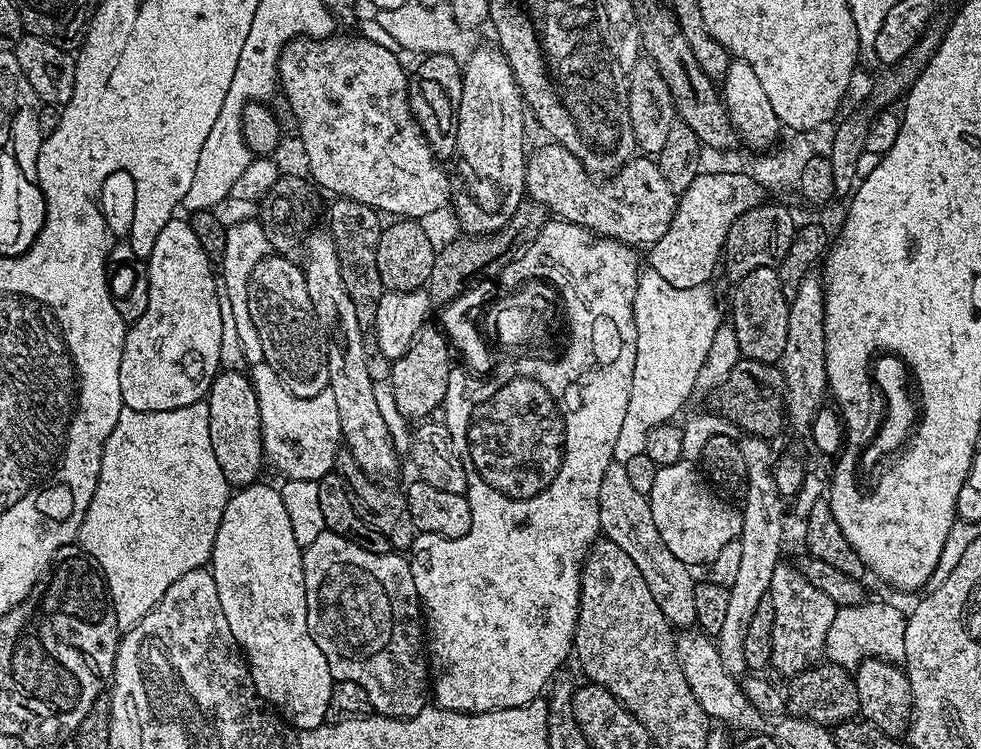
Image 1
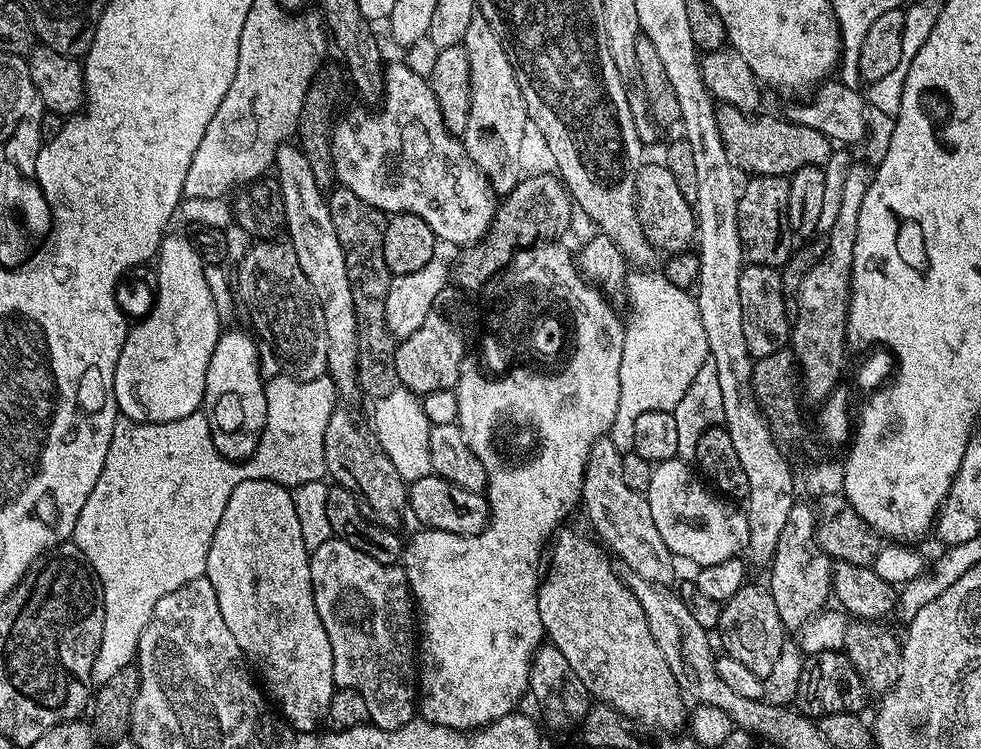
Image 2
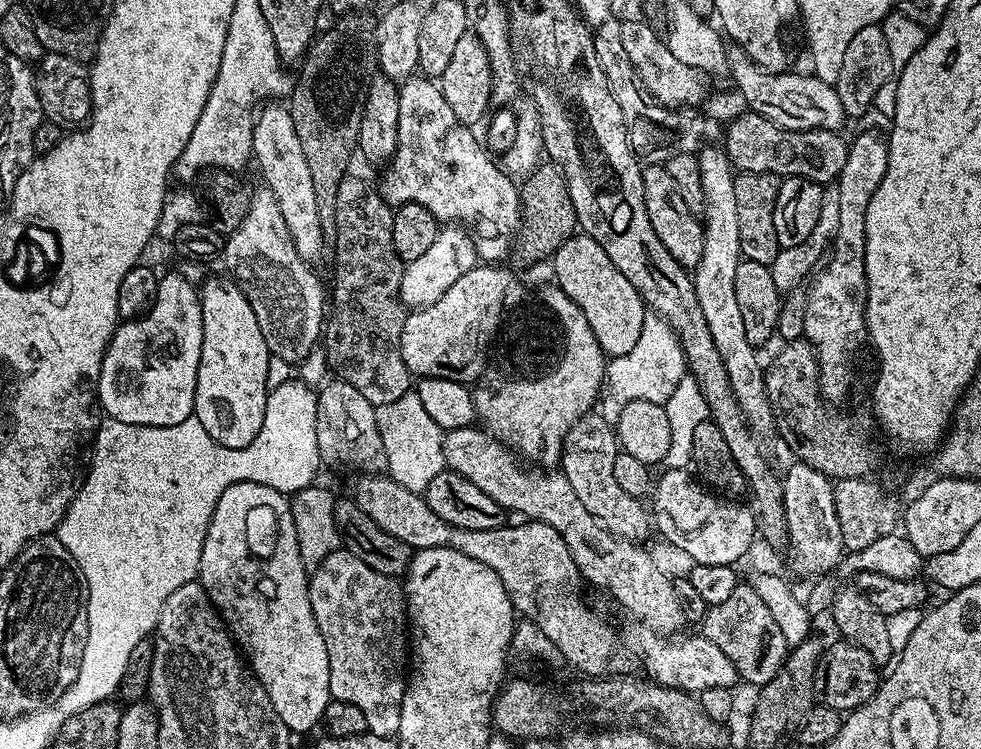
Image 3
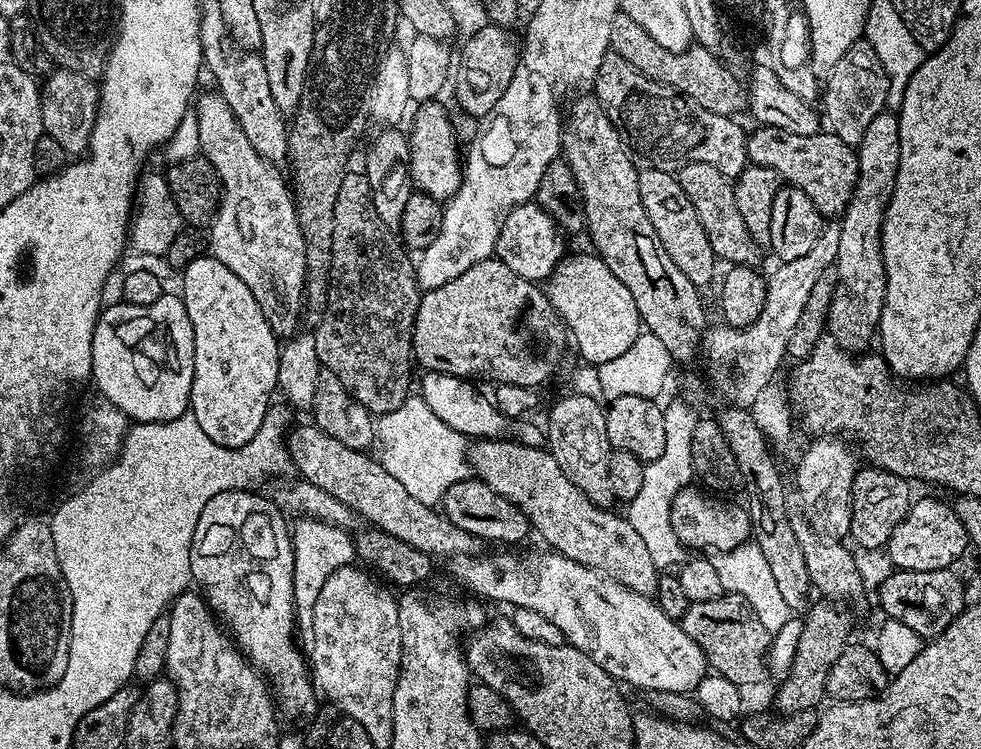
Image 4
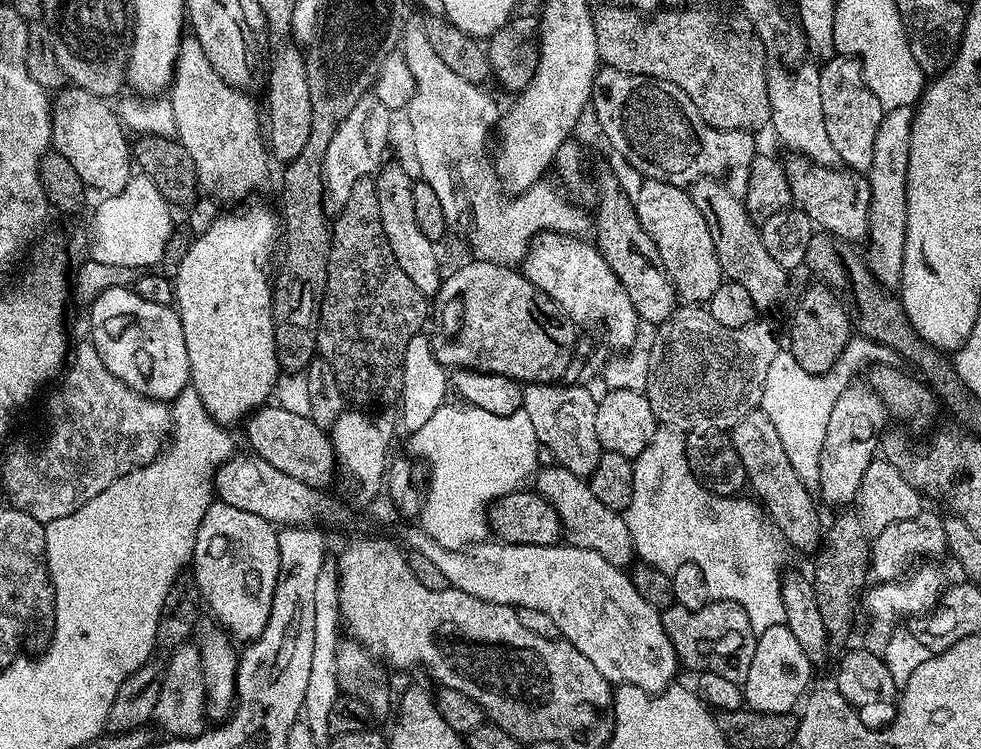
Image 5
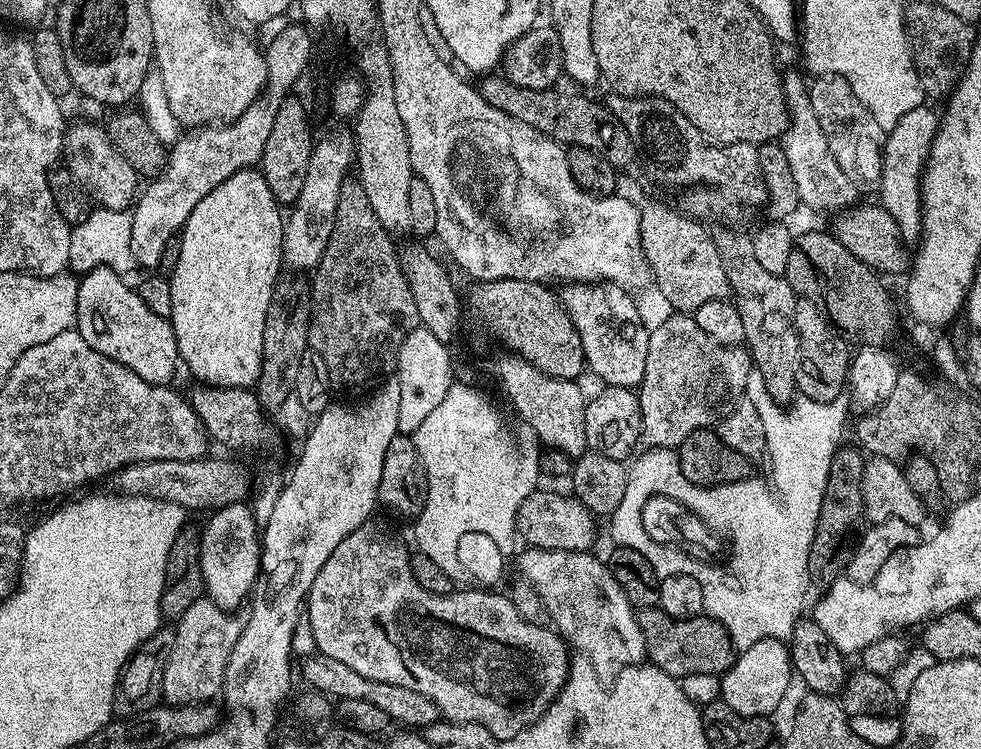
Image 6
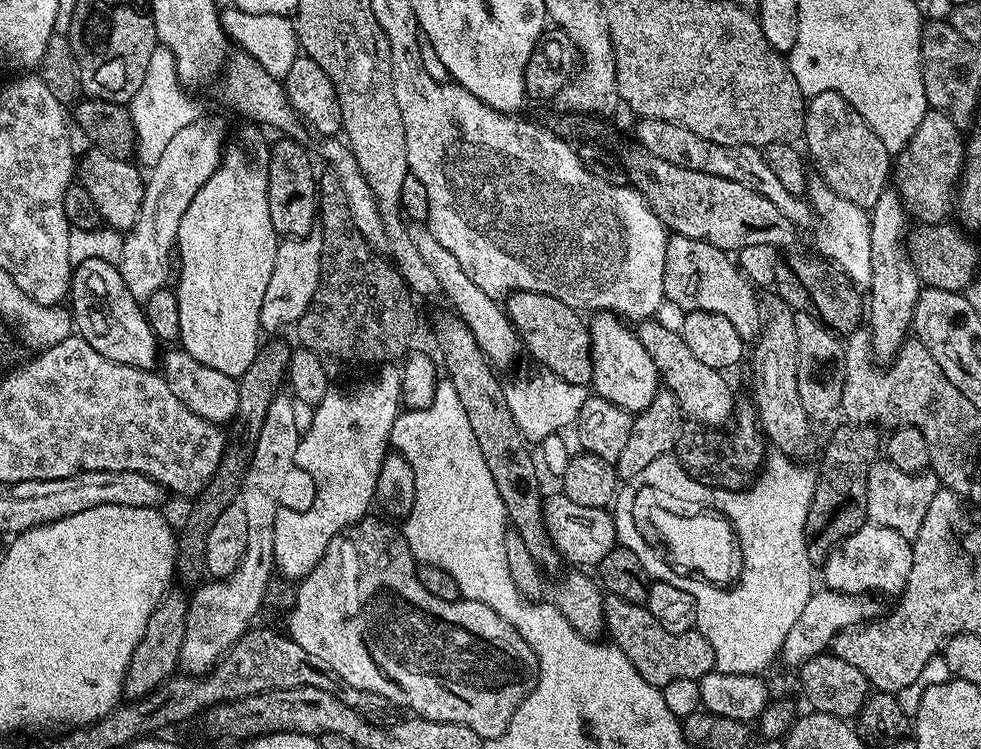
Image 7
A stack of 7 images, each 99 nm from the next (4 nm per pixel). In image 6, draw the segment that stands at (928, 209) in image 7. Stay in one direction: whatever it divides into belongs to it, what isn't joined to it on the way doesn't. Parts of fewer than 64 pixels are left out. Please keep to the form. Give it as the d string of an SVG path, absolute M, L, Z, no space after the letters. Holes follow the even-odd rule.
M927 103L914 106L914 110L904 114L884 138L882 154L882 178L878 185L879 203L884 211L894 218L898 230L905 241L915 241L920 235L924 203L920 197L920 179L924 176L924 164L932 149L934 138L940 129L940 116Z

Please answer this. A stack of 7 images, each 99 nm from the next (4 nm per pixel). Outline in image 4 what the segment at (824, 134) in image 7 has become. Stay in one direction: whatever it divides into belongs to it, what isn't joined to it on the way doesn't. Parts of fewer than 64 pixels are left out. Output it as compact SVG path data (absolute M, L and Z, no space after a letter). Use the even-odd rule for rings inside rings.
M857 42L842 54L838 66L834 66L832 73L826 77L825 88L822 88L822 100L824 96L824 116L828 119L827 127L842 142L853 146L859 146L862 142L862 134L866 134L866 126L874 122L876 115L885 111L888 104L888 75L878 62L878 56L867 42Z

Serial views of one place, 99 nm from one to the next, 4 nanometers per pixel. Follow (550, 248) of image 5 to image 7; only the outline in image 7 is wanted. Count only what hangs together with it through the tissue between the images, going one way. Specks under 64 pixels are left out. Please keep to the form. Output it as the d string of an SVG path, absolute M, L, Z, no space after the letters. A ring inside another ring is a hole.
M598 312L591 317L588 333L592 339L592 383L595 395L614 402L622 410L639 414L654 402L662 381L655 362L647 353L637 333L614 312Z

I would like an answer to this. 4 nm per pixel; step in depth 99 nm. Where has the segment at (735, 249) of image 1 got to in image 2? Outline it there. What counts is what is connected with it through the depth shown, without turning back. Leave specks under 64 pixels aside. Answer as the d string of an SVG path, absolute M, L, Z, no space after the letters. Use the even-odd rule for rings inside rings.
M752 176L738 192L738 234L748 264L780 270L792 256L794 237L788 228L786 202L790 202L790 179L786 176Z

